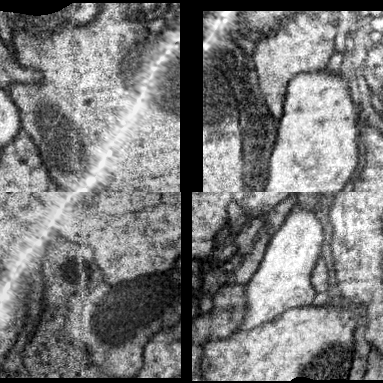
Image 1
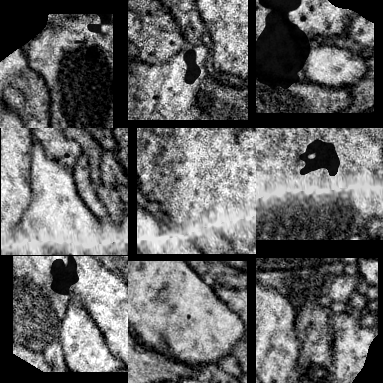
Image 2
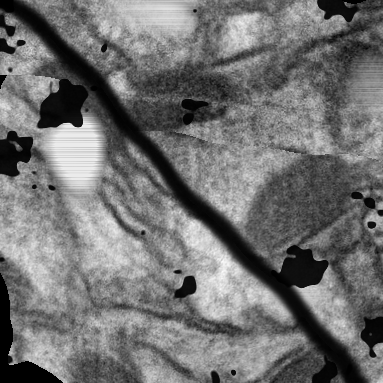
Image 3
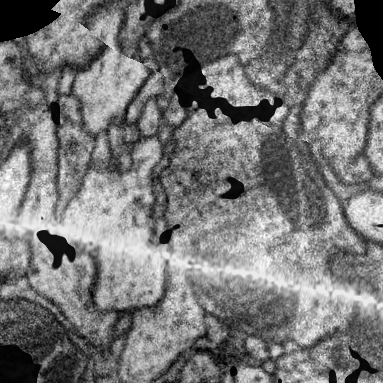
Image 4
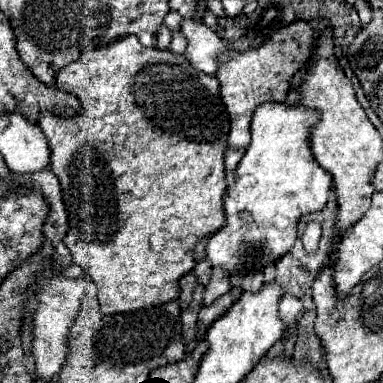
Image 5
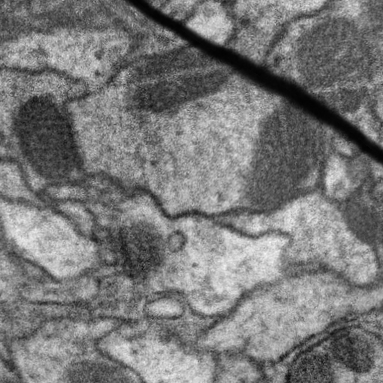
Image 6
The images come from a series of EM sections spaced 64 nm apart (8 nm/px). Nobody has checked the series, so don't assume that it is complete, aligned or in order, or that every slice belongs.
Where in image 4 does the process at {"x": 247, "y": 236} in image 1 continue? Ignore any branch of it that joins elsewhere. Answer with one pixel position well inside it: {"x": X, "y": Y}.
{"x": 147, "y": 123}

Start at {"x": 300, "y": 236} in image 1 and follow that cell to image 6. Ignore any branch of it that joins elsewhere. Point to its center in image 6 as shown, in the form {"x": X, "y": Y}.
{"x": 38, "y": 234}

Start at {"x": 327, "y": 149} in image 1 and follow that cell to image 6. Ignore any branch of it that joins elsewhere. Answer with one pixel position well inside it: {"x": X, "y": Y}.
{"x": 216, "y": 265}

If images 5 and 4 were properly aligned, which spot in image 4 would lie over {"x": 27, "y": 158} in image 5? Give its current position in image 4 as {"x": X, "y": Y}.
{"x": 363, "y": 197}

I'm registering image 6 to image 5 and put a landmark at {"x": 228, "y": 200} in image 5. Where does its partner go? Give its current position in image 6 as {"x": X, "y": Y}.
{"x": 193, "y": 220}

